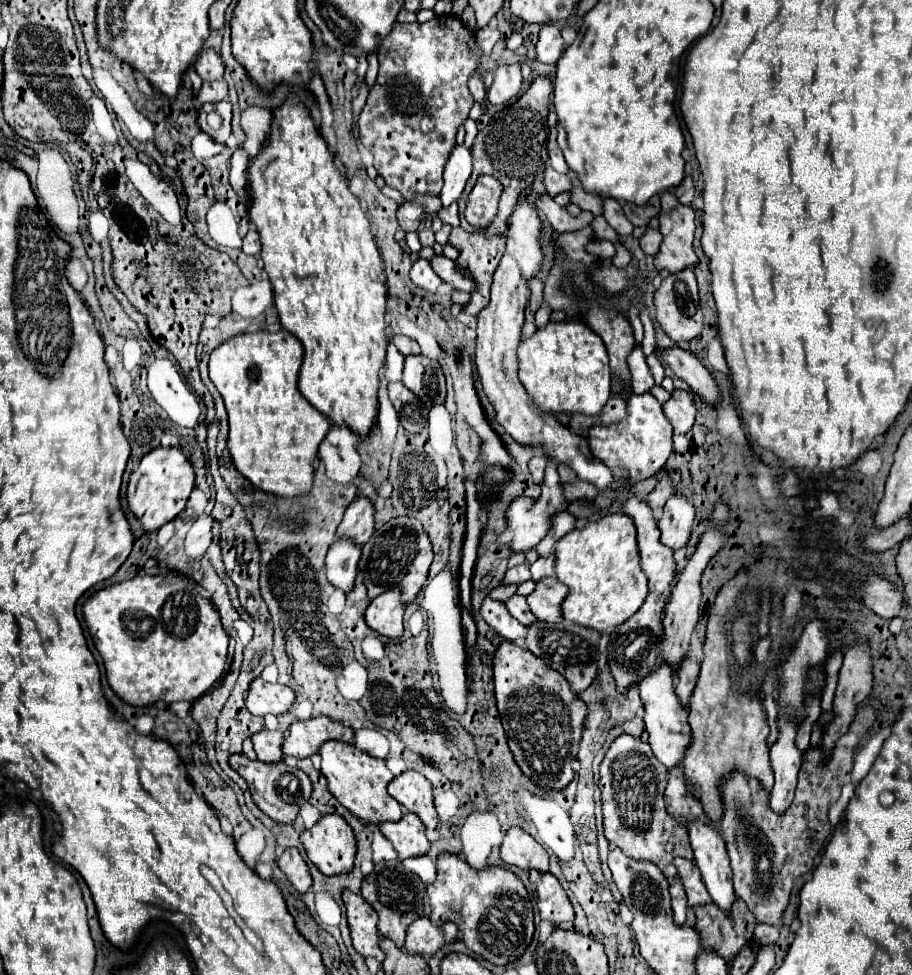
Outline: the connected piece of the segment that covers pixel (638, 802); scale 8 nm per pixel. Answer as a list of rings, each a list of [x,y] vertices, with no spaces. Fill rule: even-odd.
[[[621,733],[607,749],[601,763],[599,789],[603,795],[603,829],[605,837],[621,847],[621,851],[635,859],[647,859],[655,863],[665,877],[673,877],[677,871],[673,859],[677,855],[693,859],[689,845],[689,833],[683,823],[675,821],[663,803],[663,791],[667,785],[667,767],[651,753],[649,741]]]

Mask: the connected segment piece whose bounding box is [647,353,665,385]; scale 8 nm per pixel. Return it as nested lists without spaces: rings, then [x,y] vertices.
[[[651,353],[649,357],[647,357],[647,363],[649,363],[649,369],[651,369],[651,373],[653,373],[653,377],[655,377],[655,383],[657,385],[661,385],[661,381],[663,381],[663,363],[661,363],[661,359],[655,355],[655,353]]]

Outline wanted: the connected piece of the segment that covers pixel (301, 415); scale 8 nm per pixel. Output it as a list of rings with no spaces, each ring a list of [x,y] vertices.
[[[281,329],[277,333],[241,333],[209,355],[209,379],[221,393],[227,413],[229,413],[229,439],[227,447],[231,451],[237,471],[251,481],[257,489],[265,493],[275,493],[277,497],[305,497],[313,485],[313,461],[317,457],[317,447],[327,435],[331,423],[321,415],[299,391],[297,379],[303,363],[303,345],[295,335]]]

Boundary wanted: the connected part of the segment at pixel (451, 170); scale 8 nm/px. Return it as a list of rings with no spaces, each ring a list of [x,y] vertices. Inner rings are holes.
[[[455,145],[455,149],[451,151],[451,157],[447,159],[445,171],[443,171],[445,183],[439,193],[443,207],[449,207],[451,203],[459,201],[469,175],[471,175],[471,149],[465,145]]]

